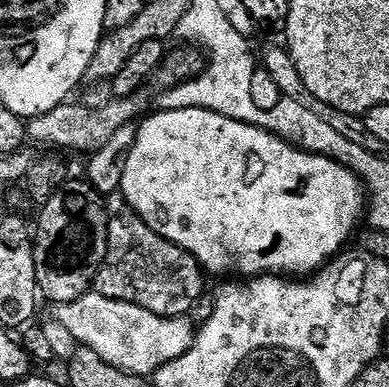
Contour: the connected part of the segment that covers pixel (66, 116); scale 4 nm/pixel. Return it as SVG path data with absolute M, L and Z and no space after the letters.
M140 93L124 99L113 98L99 109L89 109L79 101L68 101L57 109L49 109L49 113L41 113L36 119L26 120L26 138L30 142L32 139L35 143L48 143L51 146L48 148L51 149L64 147L67 151L96 151L101 149L101 145L105 145L105 141L109 141L109 137L113 137L113 133L117 133L117 129L135 123L148 110L145 96L146 94Z

